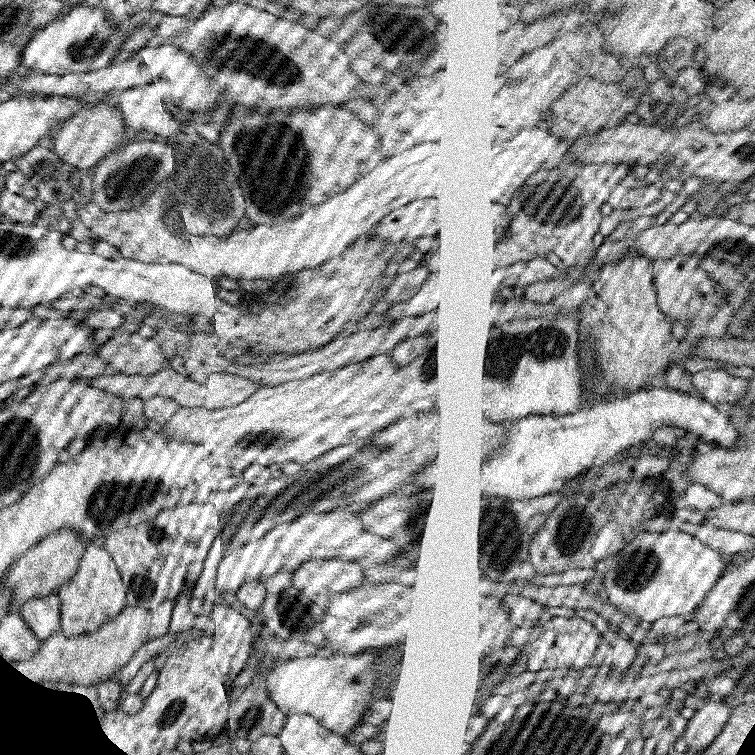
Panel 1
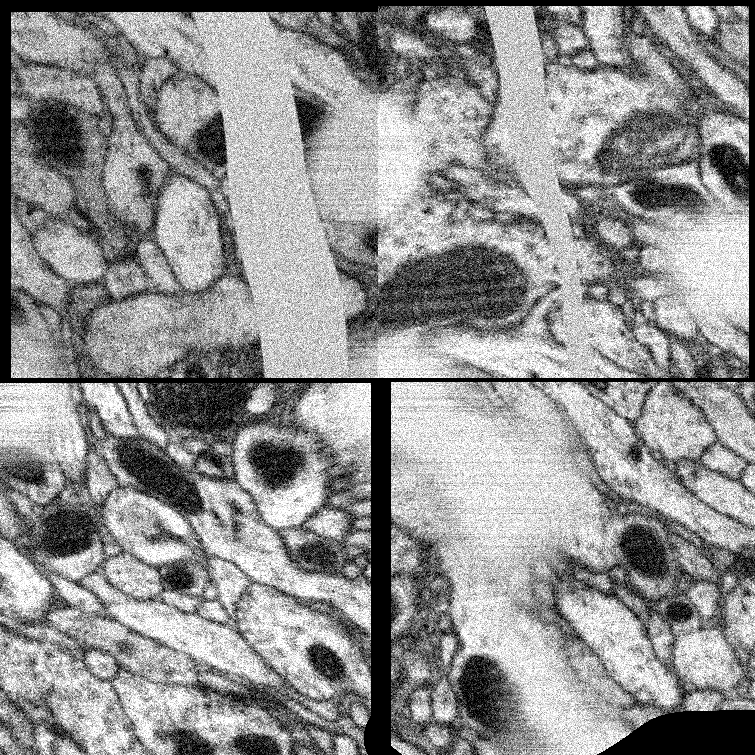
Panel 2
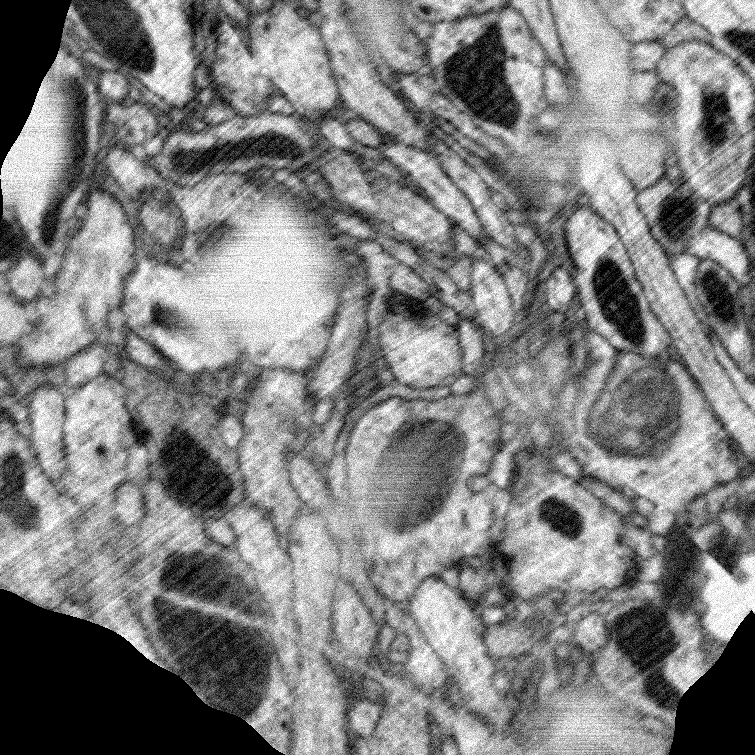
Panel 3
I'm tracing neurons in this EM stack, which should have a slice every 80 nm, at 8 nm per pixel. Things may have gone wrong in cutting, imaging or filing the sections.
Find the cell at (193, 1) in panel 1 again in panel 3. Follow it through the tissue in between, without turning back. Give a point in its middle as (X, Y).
(88, 362)

